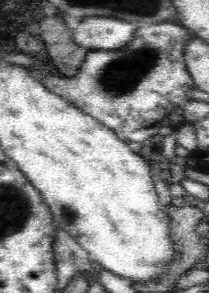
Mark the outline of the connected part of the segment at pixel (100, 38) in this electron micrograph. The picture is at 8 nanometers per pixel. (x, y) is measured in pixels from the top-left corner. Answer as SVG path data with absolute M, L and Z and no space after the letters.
M90 16L81 19L72 30L76 44L90 50L117 50L124 47L138 26L114 16Z

